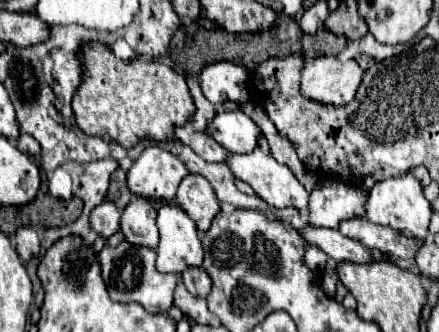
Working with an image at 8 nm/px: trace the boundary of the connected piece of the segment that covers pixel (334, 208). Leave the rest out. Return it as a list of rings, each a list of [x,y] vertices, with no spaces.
[[[320,177],[318,185],[310,191],[310,213],[308,223],[316,227],[336,229],[340,221],[352,217],[364,217],[366,183],[340,181],[330,177]]]

